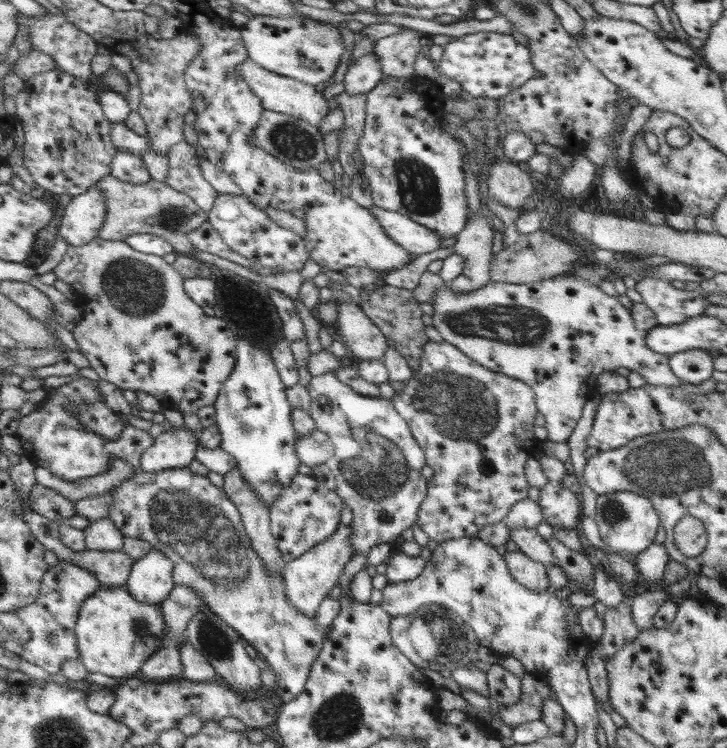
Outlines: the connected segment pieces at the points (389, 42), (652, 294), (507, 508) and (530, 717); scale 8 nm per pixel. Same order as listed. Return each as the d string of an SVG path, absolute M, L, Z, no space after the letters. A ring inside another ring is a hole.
M408 30L378 41L376 56L381 59L385 76L411 77L417 74L417 60L424 50L424 34Z
M646 275L632 285L640 293L640 296L642 296L643 302L654 311L655 317L660 325L680 324L689 318L702 315L706 306L711 305L711 302L705 298L706 293L700 288L690 291L686 289L676 289L668 281L653 277L652 275Z
M430 340L425 346L423 368L393 397L393 401L400 414L411 423L420 446L427 451L428 465L435 472L428 484L428 499L424 501L418 522L431 540L443 543L476 537L484 526L504 521L515 504L528 496L531 486L524 478L524 464L535 455L542 442L534 435L534 416L538 410L535 392L527 383L480 366L451 342ZM478 445L485 448L484 454L480 454Z
M530 673L521 678L522 696L516 704L499 706L498 714L512 729L523 722L540 720L545 698L550 698L551 687L546 680Z

